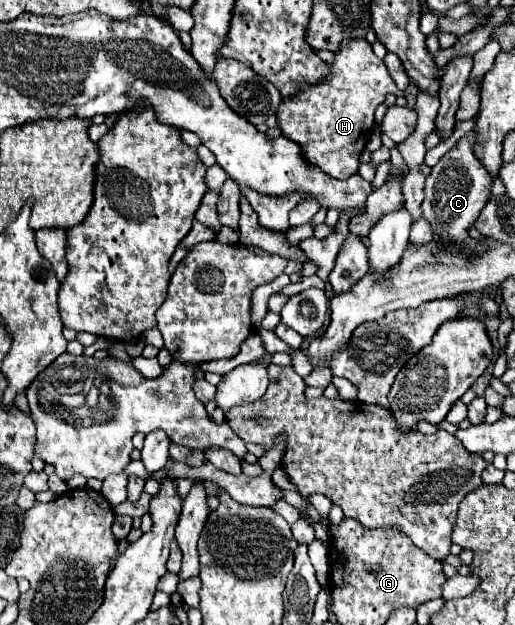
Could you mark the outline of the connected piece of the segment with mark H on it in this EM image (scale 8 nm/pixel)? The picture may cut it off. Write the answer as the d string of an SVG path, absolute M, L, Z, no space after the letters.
M366 39L342 41L330 75L316 87L302 91L296 99L282 101L278 109L278 127L282 135L296 141L306 159L318 165L334 179L348 179L358 173L360 153L370 141L374 129L374 111L388 93L400 95L382 59L372 51Z

